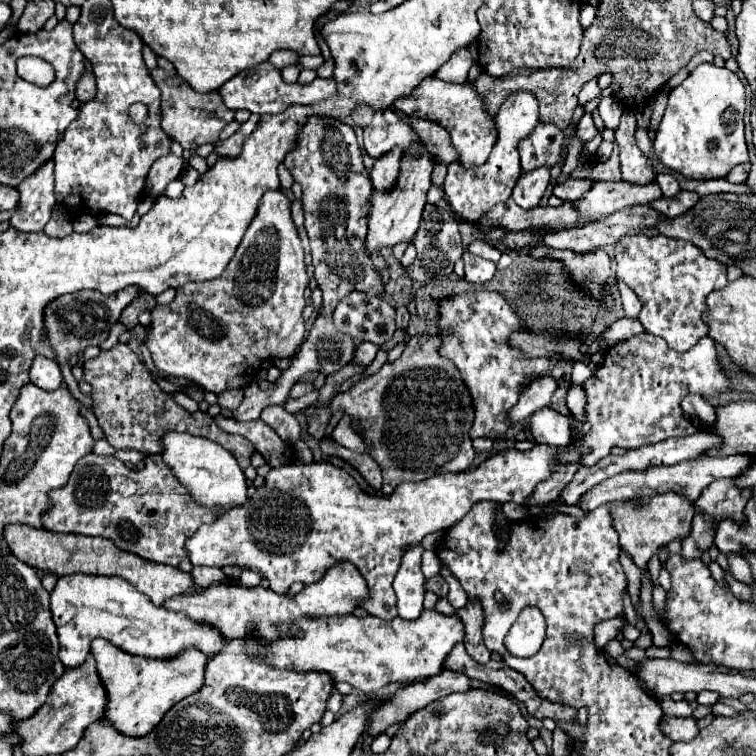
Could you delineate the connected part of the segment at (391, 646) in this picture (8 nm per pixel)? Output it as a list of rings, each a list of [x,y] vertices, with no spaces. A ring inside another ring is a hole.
[[[422,610],[420,618],[416,620],[402,620],[402,618],[394,618],[390,622],[386,620],[380,620],[376,616],[366,616],[366,618],[358,618],[354,614],[350,616],[344,616],[344,618],[334,618],[334,620],[298,620],[298,624],[292,628],[294,632],[296,630],[302,630],[304,634],[302,636],[292,636],[292,638],[282,638],[282,640],[274,640],[274,642],[264,642],[268,648],[266,648],[266,660],[270,660],[276,668],[296,668],[296,670],[326,670],[334,676],[334,682],[348,682],[352,684],[356,690],[360,688],[364,694],[374,694],[378,688],[390,684],[390,682],[418,682],[418,680],[426,680],[430,676],[436,676],[438,672],[444,670],[444,660],[446,656],[450,654],[450,650],[460,642],[460,620],[456,614],[440,614],[438,610]]]

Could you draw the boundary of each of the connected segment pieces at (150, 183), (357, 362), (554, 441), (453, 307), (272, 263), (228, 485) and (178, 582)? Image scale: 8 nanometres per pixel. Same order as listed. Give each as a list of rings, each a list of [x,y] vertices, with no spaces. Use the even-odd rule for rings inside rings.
[[[174,154],[158,158],[148,172],[144,196],[150,196],[150,198],[160,196],[166,190],[166,186],[180,176],[180,172],[182,172],[182,158]]]
[[[362,342],[360,346],[356,346],[356,352],[354,352],[354,358],[350,360],[350,364],[354,364],[354,366],[364,366],[364,368],[366,368],[366,366],[372,364],[376,352],[378,352],[378,346],[368,344],[368,342]]]
[[[542,408],[536,414],[532,414],[530,432],[536,442],[550,446],[568,446],[574,438],[570,418],[558,414],[552,408]]]
[[[482,290],[442,298],[438,304],[438,318],[438,336],[442,338],[442,346],[438,348],[438,352],[440,356],[454,362],[472,396],[474,424],[470,430],[470,438],[498,440],[512,426],[508,412],[518,402],[524,382],[532,382],[544,376],[552,368],[552,360],[548,356],[528,358],[520,348],[510,346],[510,336],[514,332],[534,330],[526,326],[516,306],[508,302],[500,292]]]
[[[270,190],[262,196],[256,216],[250,222],[226,272],[214,280],[184,284],[176,290],[176,298],[170,304],[156,306],[152,310],[152,330],[148,332],[146,346],[156,368],[174,378],[188,378],[204,390],[216,394],[230,388],[246,388],[244,382],[252,382],[262,362],[272,358],[292,358],[302,344],[306,336],[302,320],[302,310],[306,306],[304,288],[308,282],[304,250],[290,216],[290,200],[282,190]]]
[[[166,432],[160,438],[160,448],[164,464],[188,490],[192,500],[208,510],[216,510],[216,518],[224,516],[232,508],[244,506],[248,500],[248,484],[242,468],[234,460],[234,454],[218,442],[202,436],[192,436],[188,432]]]
[[[10,524],[4,528],[4,538],[10,546],[10,550],[32,568],[40,568],[44,572],[54,572],[56,576],[66,574],[102,574],[102,576],[120,576],[128,580],[138,592],[146,594],[156,606],[162,606],[162,600],[176,596],[176,594],[188,594],[194,592],[198,586],[194,584],[190,572],[182,572],[174,566],[154,564],[150,560],[142,560],[140,556],[134,556],[130,552],[122,552],[114,546],[112,540],[106,538],[94,538],[94,536],[82,536],[82,534],[62,534],[62,532],[50,532],[46,528],[32,528],[26,524]]]

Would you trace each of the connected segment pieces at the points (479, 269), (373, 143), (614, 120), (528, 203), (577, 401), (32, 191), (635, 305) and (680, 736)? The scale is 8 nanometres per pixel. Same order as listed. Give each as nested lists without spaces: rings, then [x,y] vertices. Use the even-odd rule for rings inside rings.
[[[464,252],[462,258],[464,258],[464,266],[466,266],[464,280],[468,280],[472,284],[486,284],[496,272],[496,264],[492,260],[474,256],[470,252]]]
[[[377,110],[374,114],[374,120],[364,128],[364,144],[362,148],[372,156],[378,158],[382,152],[388,152],[394,146],[400,146],[402,152],[418,140],[418,136],[402,122],[398,124],[386,124],[383,118],[383,112]]]
[[[614,96],[602,98],[602,102],[598,104],[598,112],[600,112],[606,128],[610,128],[610,130],[616,130],[616,128],[618,128],[622,108],[620,108],[620,102],[618,102]]]
[[[540,166],[532,172],[524,172],[514,186],[512,200],[522,208],[534,208],[540,204],[550,180],[550,166]]]
[[[572,386],[568,392],[568,408],[572,410],[572,416],[580,422],[584,422],[584,392],[580,386]]]
[[[46,160],[20,186],[20,210],[10,218],[10,224],[22,232],[42,232],[50,220],[54,196],[54,160]]]
[[[618,280],[618,288],[620,288],[620,294],[622,294],[624,316],[628,316],[628,318],[638,318],[638,314],[640,314],[640,300],[638,300],[638,296],[636,296],[622,280]]]
[[[664,716],[662,720],[662,732],[672,738],[672,740],[694,740],[700,732],[698,720],[694,716],[690,718],[674,718],[674,716]]]

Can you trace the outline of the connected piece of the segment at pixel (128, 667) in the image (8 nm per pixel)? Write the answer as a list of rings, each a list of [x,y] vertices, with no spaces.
[[[94,640],[90,652],[96,658],[98,674],[110,698],[104,720],[122,730],[122,734],[130,736],[148,734],[176,702],[198,692],[204,686],[208,656],[198,648],[186,648],[172,658],[154,660],[126,654],[106,640]]]

